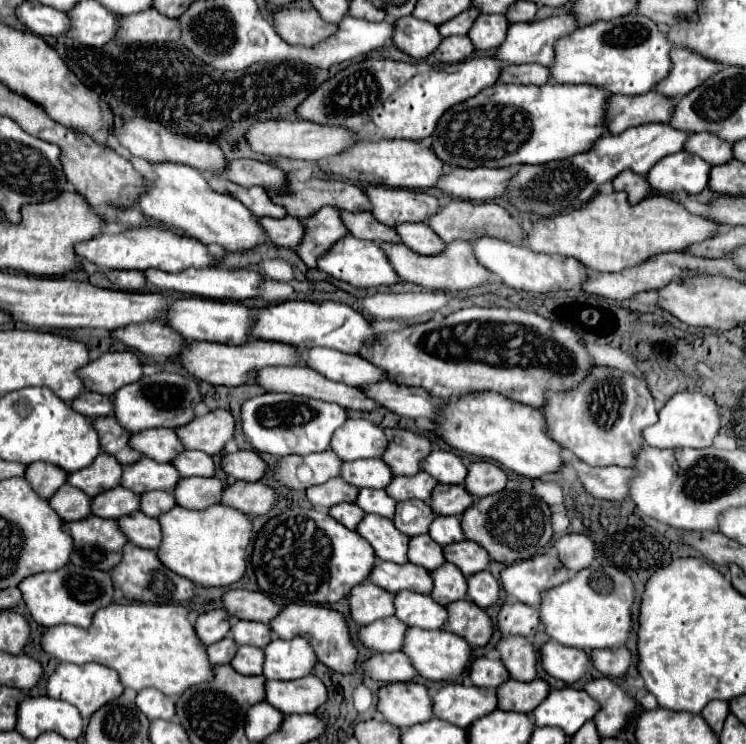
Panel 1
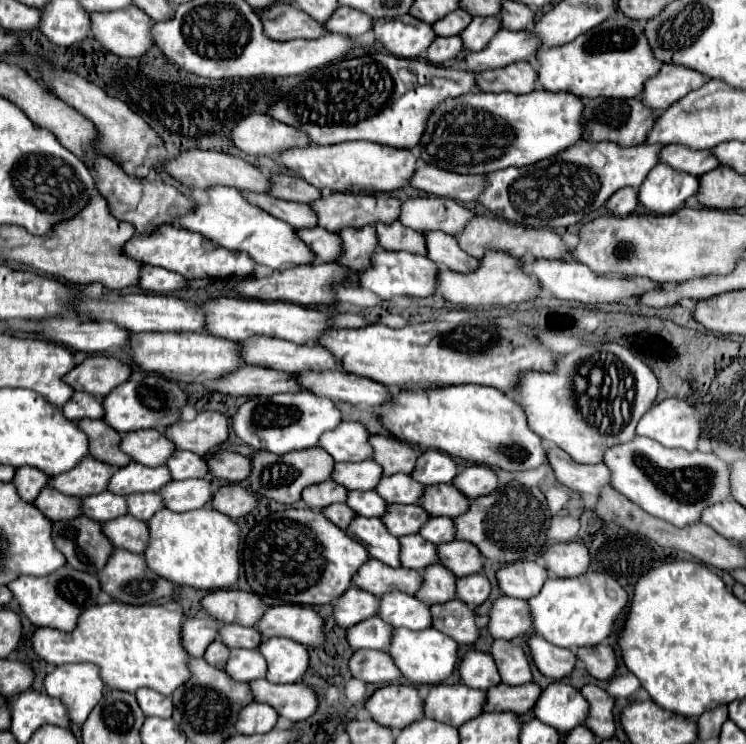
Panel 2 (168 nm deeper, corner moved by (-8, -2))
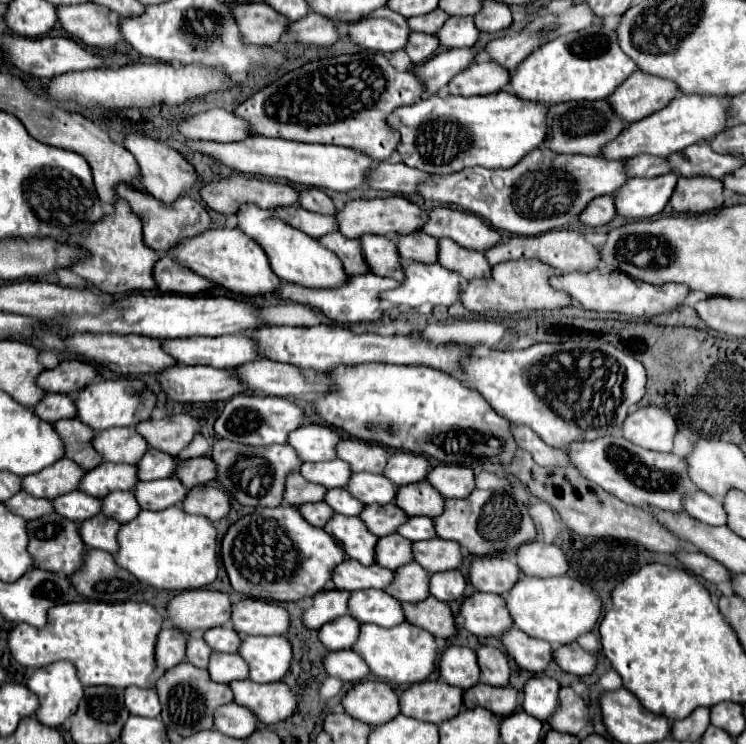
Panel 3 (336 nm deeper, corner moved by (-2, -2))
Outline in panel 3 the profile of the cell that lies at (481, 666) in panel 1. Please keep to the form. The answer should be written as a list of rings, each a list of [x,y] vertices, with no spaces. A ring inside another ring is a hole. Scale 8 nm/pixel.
[[[450,645],[438,661],[440,677],[454,687],[468,689],[480,681],[480,669],[476,663],[476,653],[466,647]]]

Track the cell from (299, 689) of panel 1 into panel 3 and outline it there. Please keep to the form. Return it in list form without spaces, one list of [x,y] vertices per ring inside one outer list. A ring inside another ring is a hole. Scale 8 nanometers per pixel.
[[[242,679],[230,683],[230,689],[234,693],[234,703],[250,709],[258,721],[266,725],[288,719],[296,707],[294,693],[282,681],[260,685],[250,679]]]

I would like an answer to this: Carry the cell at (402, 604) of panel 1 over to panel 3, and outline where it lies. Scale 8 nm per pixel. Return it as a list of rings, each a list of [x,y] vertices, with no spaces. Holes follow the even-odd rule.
[[[382,589],[370,591],[350,591],[348,615],[358,623],[374,623],[380,627],[394,627],[400,621],[406,621],[402,615],[400,601],[392,599]]]

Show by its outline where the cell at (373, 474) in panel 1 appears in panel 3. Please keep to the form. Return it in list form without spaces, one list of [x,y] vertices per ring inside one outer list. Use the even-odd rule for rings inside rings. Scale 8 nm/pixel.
[[[332,459],[332,461],[324,461],[324,463],[302,463],[300,465],[300,475],[306,481],[324,485],[328,489],[344,487],[344,483],[348,483],[350,473],[352,471],[348,471],[348,463],[344,463],[342,459]]]

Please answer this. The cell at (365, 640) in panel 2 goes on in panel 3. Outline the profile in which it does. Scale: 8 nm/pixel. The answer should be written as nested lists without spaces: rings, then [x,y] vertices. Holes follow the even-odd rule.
[[[342,615],[332,623],[326,623],[318,629],[318,639],[328,651],[350,649],[356,643],[356,633],[360,633],[360,623],[350,615]]]

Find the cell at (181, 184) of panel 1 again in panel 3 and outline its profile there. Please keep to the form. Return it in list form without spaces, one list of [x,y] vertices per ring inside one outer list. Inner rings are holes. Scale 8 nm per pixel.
[[[244,205],[236,217],[238,217],[238,227],[262,245],[274,273],[280,279],[300,287],[308,287],[308,289],[330,289],[330,287],[342,287],[348,283],[350,275],[344,271],[342,261],[330,249],[320,245],[318,239],[308,237],[306,233],[290,227],[278,217],[272,217],[272,213],[258,209],[256,205]]]

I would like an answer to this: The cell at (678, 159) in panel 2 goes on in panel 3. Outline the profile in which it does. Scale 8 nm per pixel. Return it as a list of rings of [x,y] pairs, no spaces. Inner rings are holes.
[[[636,155],[632,159],[624,161],[624,173],[628,179],[632,177],[658,177],[664,173],[670,173],[670,167],[666,163],[666,159],[662,157],[654,157],[654,155]]]

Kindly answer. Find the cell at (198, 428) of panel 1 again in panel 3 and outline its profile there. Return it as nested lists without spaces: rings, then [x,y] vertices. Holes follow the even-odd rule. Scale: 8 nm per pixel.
[[[182,413],[182,415],[170,415],[164,419],[148,419],[140,421],[136,425],[136,431],[144,435],[146,443],[154,449],[168,453],[172,457],[178,457],[178,453],[192,441],[196,433],[200,433],[198,419]]]

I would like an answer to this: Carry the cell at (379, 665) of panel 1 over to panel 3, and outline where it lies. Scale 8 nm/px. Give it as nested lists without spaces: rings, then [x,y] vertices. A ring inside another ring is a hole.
[[[352,649],[328,653],[324,657],[324,669],[328,671],[330,677],[338,677],[338,679],[350,681],[350,683],[358,683],[370,675],[368,665]]]

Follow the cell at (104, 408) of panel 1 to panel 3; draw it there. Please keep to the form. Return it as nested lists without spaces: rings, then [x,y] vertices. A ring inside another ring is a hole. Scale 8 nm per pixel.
[[[46,393],[32,411],[36,411],[36,415],[48,423],[76,417],[76,407],[72,397],[60,393]]]

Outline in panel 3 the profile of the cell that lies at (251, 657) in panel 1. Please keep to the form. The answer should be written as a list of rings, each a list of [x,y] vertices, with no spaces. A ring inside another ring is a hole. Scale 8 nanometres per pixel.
[[[212,653],[208,663],[208,673],[216,683],[230,683],[236,679],[248,677],[248,665],[240,659],[238,653],[232,653],[232,655]]]

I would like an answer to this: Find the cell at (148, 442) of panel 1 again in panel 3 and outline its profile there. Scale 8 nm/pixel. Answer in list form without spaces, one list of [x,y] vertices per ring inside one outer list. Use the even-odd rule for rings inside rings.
[[[112,427],[96,433],[92,447],[104,461],[134,465],[148,449],[148,443],[144,443],[144,437],[138,435],[134,427]]]

